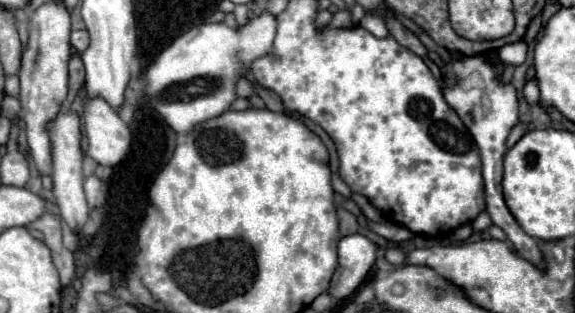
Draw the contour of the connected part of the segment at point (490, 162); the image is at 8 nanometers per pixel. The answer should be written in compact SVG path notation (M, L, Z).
M473 55L473 57L461 57L455 63L445 63L441 67L441 89L443 97L449 103L449 107L459 115L459 119L465 123L469 133L473 135L481 159L483 159L483 179L485 179L485 195L487 195L487 213L491 215L491 221L499 225L505 233L507 239L513 243L517 253L531 261L537 267L543 265L543 255L533 237L529 237L521 225L515 221L511 211L505 205L503 199L503 157L507 153L507 137L511 129L519 123L519 101L517 101L517 89L511 83L503 83L501 77L495 73L493 65L483 57L483 55Z

